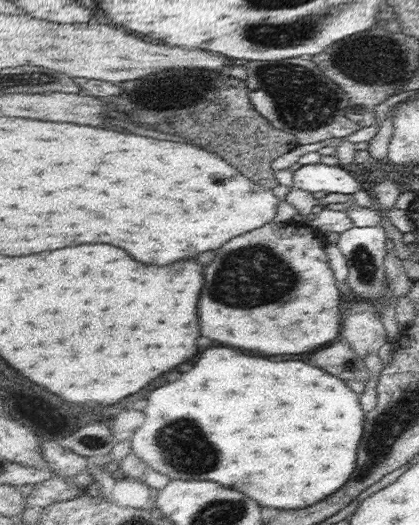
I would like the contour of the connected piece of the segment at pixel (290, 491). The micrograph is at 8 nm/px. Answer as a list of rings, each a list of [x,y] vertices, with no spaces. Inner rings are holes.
[[[216,346],[202,354],[202,360],[198,366],[190,372],[186,372],[178,382],[166,384],[150,394],[150,404],[146,408],[146,424],[138,430],[132,439],[133,450],[140,453],[148,463],[148,470],[154,469],[162,475],[167,475],[170,480],[216,480],[224,486],[242,490],[244,494],[258,500],[262,506],[276,506],[278,509],[303,509],[314,506],[328,499],[332,494],[346,486],[346,482],[352,478],[354,470],[358,468],[358,448],[364,438],[364,426],[366,426],[366,412],[362,406],[360,396],[350,388],[350,384],[328,370],[302,362],[302,360],[288,360],[288,362],[276,362],[270,358],[258,358],[250,354],[242,354],[228,346]]]

